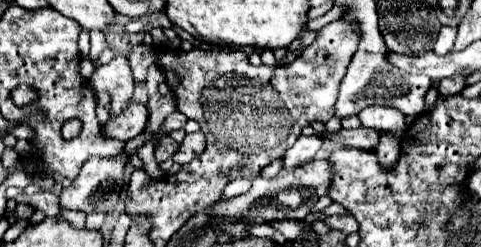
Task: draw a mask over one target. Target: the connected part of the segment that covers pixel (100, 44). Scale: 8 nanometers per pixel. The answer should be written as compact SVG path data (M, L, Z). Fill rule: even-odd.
M89 32L91 34L91 50L89 50L89 60L93 62L93 68L97 70L99 68L99 56L101 52L107 48L107 42L105 42L105 36L103 34L97 34L97 32Z

